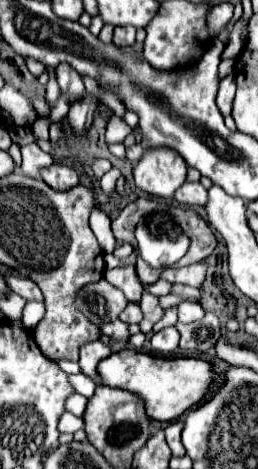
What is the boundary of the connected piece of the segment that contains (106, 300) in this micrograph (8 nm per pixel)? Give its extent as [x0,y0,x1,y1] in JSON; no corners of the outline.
[75,280,127,326]

